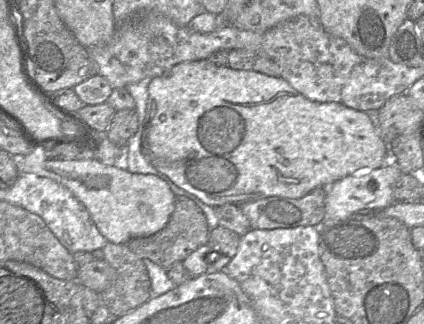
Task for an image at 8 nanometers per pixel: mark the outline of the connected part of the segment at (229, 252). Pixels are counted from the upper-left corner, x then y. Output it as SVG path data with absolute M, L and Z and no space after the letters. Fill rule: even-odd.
M222 226L210 230L209 235L209 271L220 272L236 255L240 236Z

